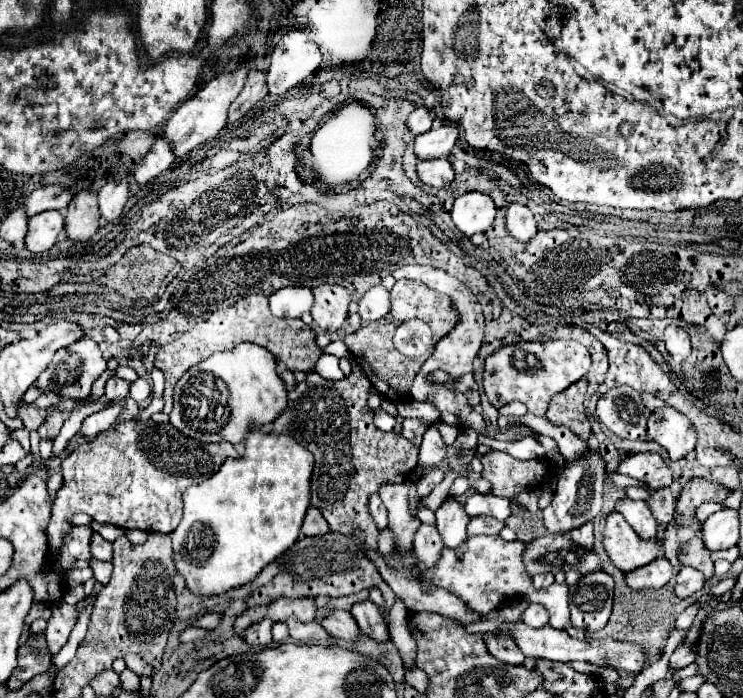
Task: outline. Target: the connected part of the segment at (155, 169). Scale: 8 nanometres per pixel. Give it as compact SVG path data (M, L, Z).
M159 138L151 146L151 150L147 152L147 156L137 164L137 168L133 172L135 184L137 186L145 186L149 180L153 180L163 170L167 170L173 162L175 162L175 156L171 154L171 148L167 146L167 142L163 142L163 138Z

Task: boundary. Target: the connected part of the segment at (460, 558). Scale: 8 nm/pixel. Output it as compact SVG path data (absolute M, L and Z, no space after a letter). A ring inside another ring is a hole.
M473 536L459 550L443 550L443 558L439 558L439 566L431 570L431 574L423 574L425 582L433 586L443 586L451 590L459 598L463 598L473 610L479 614L489 614L499 608L505 598L523 598L527 602L537 602L547 608L549 626L555 630L565 630L569 624L569 604L567 604L567 586L555 584L555 590L535 590L531 586L531 578L527 578L521 562L525 544L505 542L501 536Z

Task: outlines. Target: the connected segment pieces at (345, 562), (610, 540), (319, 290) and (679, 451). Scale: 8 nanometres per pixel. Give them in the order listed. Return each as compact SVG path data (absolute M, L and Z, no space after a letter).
M327 532L327 534L315 536L315 538L299 538L291 546L291 550L283 556L279 574L267 586L257 588L253 592L253 596L249 598L247 606L251 606L251 608L267 606L267 604L271 604L271 600L277 600L277 598L291 598L291 600L317 598L317 596L339 598L339 596L357 594L359 590L377 586L379 582L381 582L381 590L383 590L383 598L385 598L385 612L387 612L387 608L395 602L395 594L383 582L383 578L379 576L375 566L363 556L359 544L349 536Z
M619 512L607 516L603 546L611 562L625 574L657 558L657 542L643 542Z
M323 284L313 288L315 304L311 316L323 332L337 332L349 314L351 296L341 286Z
M663 408L653 412L647 422L647 428L647 438L667 450L669 460L673 462L685 458L695 448L695 430L691 422L677 410Z

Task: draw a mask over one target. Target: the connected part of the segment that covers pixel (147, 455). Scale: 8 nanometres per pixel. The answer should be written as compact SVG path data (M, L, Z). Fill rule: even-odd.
M151 420L121 422L115 428L109 428L107 432L99 434L95 440L81 444L61 464L63 486L57 492L55 508L51 514L49 528L47 528L47 536L51 538L49 546L55 554L55 558L61 556L63 538L69 534L69 530L73 526L69 522L69 518L79 512L93 516L93 520L97 520L97 522L115 524L123 530L139 528L145 532L165 532L165 534L173 532L175 526L179 524L181 512L183 512L183 506L181 506L183 490L189 488L191 484L199 484L207 478L211 478L223 466L223 462L227 458L239 458L233 444L203 444L203 442L197 442L193 438L179 434L179 430L175 430L171 424L155 424Z

